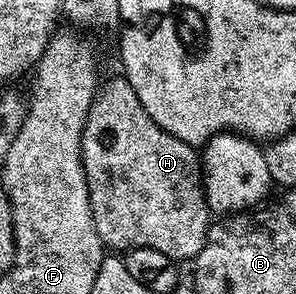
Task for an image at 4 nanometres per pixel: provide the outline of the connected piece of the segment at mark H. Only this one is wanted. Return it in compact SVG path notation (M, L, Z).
M123 75L111 78L106 85L104 82L94 96L89 108L89 114L85 116L85 126L81 136L81 162L83 163L83 171L85 172L87 187L89 188L89 202L93 208L95 231L106 250L128 251L130 249L138 249L139 247L151 247L151 251L163 251L163 255L173 258L178 263L184 263L188 257L189 260L197 258L199 251L205 245L205 237L209 234L209 226L211 224L211 214L209 212L209 204L205 198L205 187L201 176L201 158L198 150L192 145L183 143L183 139L175 139L175 135L163 131L159 127L159 123L155 123L151 119L151 115L147 115L147 111L143 111L143 103L139 103L139 95L135 95L131 83Z

